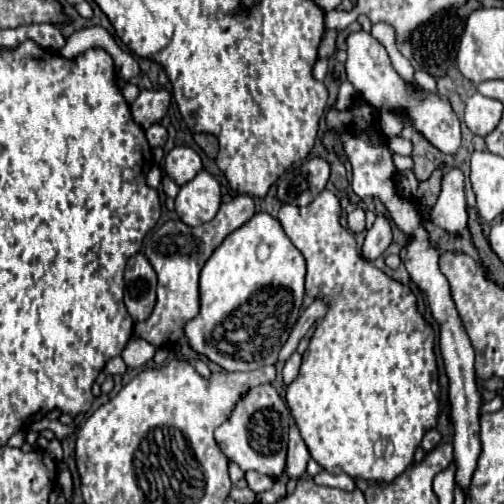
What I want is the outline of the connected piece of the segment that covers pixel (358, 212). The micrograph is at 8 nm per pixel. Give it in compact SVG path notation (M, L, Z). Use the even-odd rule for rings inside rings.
M354 209L352 213L348 213L348 229L352 233L364 231L364 211L362 209Z

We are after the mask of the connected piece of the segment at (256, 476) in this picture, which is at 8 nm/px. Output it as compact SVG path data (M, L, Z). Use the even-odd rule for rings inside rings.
M246 471L246 483L248 483L248 487L254 491L254 493L262 493L262 491L268 491L270 487L272 487L272 483L274 483L274 479L272 477L268 477L268 475L260 475L260 473L256 473L256 471Z

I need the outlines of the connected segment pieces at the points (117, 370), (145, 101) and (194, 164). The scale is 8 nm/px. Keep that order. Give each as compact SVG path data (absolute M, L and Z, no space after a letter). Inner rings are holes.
M114 357L114 359L110 359L110 361L106 363L104 373L106 373L106 375L124 375L126 369L128 369L128 367L126 367L124 359L122 359L122 357Z
M140 91L138 99L132 103L132 117L134 121L148 129L152 123L162 121L170 105L168 91Z
M174 147L164 159L164 169L178 185L184 185L196 177L196 173L202 169L202 161L194 149Z

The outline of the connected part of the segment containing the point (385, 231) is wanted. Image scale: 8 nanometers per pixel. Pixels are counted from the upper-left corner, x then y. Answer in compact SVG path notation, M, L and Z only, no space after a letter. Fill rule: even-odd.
M376 217L376 223L370 231L366 231L366 241L362 247L362 255L368 261L378 259L380 255L384 255L384 251L388 249L388 245L392 243L392 229L386 217Z

